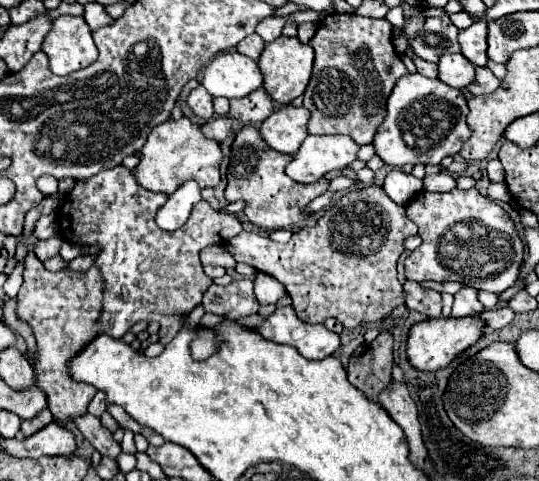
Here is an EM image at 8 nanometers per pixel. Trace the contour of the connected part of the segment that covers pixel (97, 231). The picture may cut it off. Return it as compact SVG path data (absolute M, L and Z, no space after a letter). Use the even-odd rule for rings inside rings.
M116 166L106 172L98 172L98 176L92 176L86 180L76 180L76 186L66 194L66 198L62 202L62 208L58 212L58 222L60 222L62 232L70 232L68 236L64 236L66 240L70 240L74 244L82 244L82 246L98 244L102 248L100 254L96 256L94 266L86 272L74 272L70 268L60 270L60 272L48 272L42 266L42 262L34 258L34 254L26 254L24 284L16 298L18 300L16 316L20 320L24 320L26 324L30 324L30 328L36 336L38 360L34 362L34 368L38 372L38 386L46 392L48 408L50 408L54 420L60 424L72 420L74 416L84 414L88 408L88 402L96 394L94 386L76 382L70 376L68 360L72 360L74 354L78 354L86 344L90 344L90 340L94 340L100 334L108 334L112 338L122 338L138 320L158 322L160 324L160 342L168 344L176 336L176 332L180 332L188 314L202 302L204 292L213 283L213 279L208 278L202 272L202 264L198 258L200 250L210 244L220 244L220 242L224 244L232 236L242 232L242 224L234 216L220 214L220 212L212 210L210 204L204 200L200 200L194 206L190 220L182 228L174 230L172 234L164 232L156 226L154 216L156 216L158 208L164 206L166 198L168 198L166 194L160 194L160 192L156 194L156 192L150 192L150 190L144 190L142 186L138 186L132 172L124 166Z

